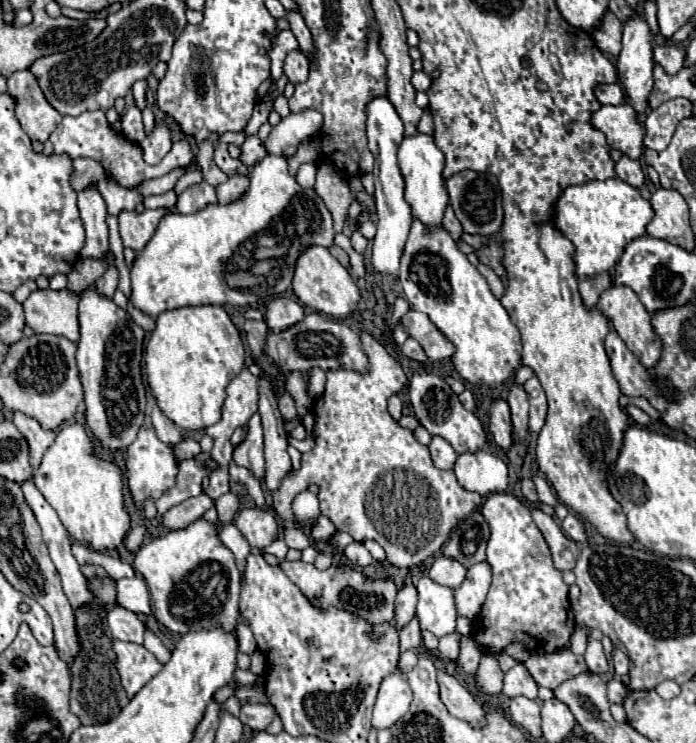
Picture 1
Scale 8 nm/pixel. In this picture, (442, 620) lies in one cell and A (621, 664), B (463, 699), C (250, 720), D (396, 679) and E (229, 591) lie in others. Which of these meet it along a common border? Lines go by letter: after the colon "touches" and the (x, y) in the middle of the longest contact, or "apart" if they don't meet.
A: apart
B: apart
C: apart
D: apart
E: apart

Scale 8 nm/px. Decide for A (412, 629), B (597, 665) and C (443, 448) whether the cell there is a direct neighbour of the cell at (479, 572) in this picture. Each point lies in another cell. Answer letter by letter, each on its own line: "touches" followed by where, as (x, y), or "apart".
A: apart
B: apart
C: apart

